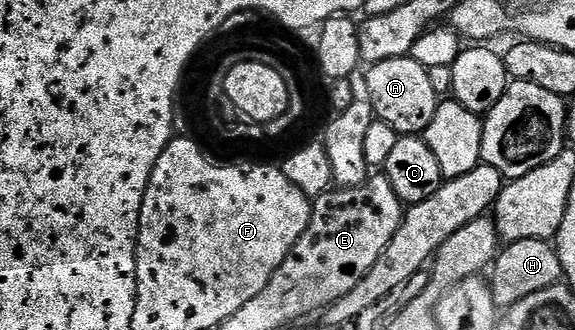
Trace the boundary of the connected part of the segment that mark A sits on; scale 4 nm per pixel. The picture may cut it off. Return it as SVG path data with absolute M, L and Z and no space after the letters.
M396 57L369 64L365 72L376 118L392 125L399 137L421 136L425 133L428 125L432 125L432 117L436 117L436 109L440 102L436 89L432 89L432 77L427 64L417 63L414 57Z

